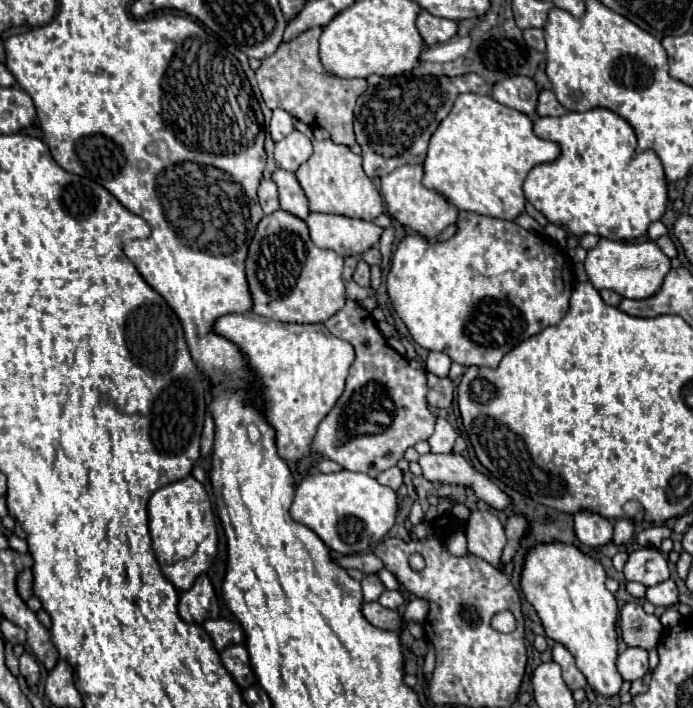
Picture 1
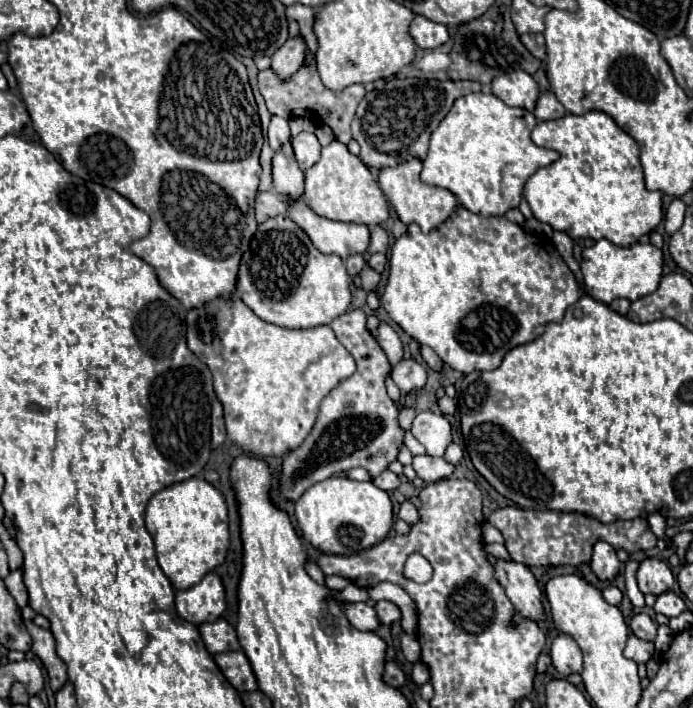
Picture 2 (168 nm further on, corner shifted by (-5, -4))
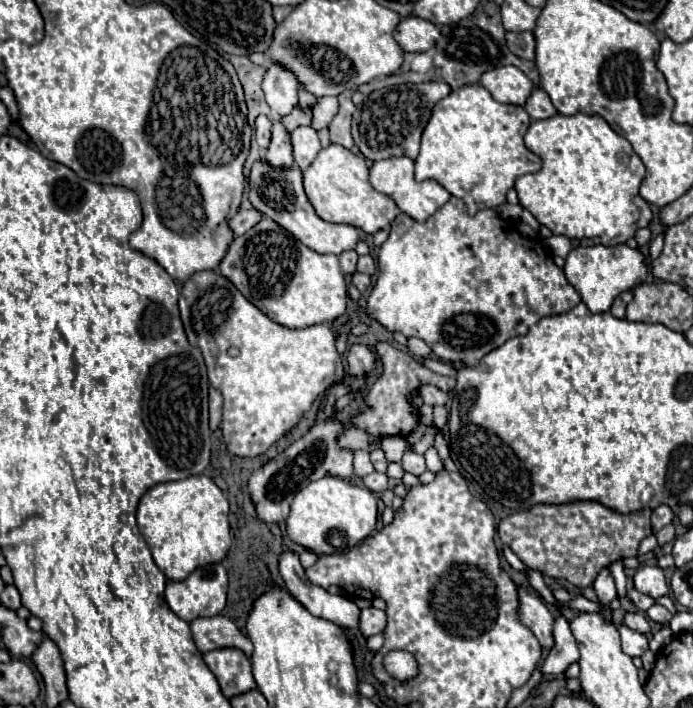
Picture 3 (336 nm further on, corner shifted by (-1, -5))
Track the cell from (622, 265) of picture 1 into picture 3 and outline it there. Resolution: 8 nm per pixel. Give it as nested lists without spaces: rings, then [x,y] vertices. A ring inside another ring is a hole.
[[[619,244],[619,246],[613,246],[613,248],[607,248],[607,246],[591,246],[591,248],[577,246],[567,254],[563,272],[565,272],[567,282],[579,292],[583,304],[591,312],[609,312],[613,298],[617,298],[623,290],[631,290],[631,288],[635,288],[637,284],[643,282],[643,278],[647,276],[647,266],[645,266],[643,254],[635,248],[625,246],[625,244]]]

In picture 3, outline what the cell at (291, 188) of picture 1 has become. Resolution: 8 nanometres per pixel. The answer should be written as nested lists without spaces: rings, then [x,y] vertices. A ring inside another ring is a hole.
[[[273,120],[271,128],[271,144],[267,148],[265,160],[271,162],[271,166],[293,166],[293,154],[291,154],[291,140],[289,132],[281,124],[281,120]]]

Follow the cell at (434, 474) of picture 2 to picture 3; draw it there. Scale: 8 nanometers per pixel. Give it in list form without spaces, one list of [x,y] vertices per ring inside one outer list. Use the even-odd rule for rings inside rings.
[[[407,444],[405,454],[403,454],[403,460],[401,460],[401,466],[403,466],[403,470],[405,470],[405,472],[411,472],[411,474],[419,476],[419,474],[423,474],[423,472],[425,472],[425,458],[423,458],[421,454],[413,452],[413,450],[411,450],[411,446]]]

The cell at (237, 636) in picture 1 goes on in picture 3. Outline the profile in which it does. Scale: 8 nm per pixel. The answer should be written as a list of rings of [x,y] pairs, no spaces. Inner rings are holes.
[[[211,616],[211,618],[195,618],[191,622],[191,632],[197,648],[205,654],[217,648],[239,648],[247,656],[253,654],[253,644],[247,636],[239,632],[239,628],[227,616]]]

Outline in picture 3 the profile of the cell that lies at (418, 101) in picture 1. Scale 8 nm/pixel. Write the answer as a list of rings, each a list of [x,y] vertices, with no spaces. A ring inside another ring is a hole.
[[[445,82],[405,84],[395,88],[383,88],[369,94],[367,104],[361,106],[359,124],[353,126],[353,140],[367,160],[383,160],[391,156],[409,156],[411,160],[419,154],[419,140],[423,128],[431,116],[431,106],[445,98],[451,88]]]

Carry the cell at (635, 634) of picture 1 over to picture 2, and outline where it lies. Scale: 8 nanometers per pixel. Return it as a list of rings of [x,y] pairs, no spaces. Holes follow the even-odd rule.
[[[637,613],[631,619],[629,627],[631,627],[633,635],[643,641],[655,641],[655,637],[657,637],[657,623],[647,613]]]

